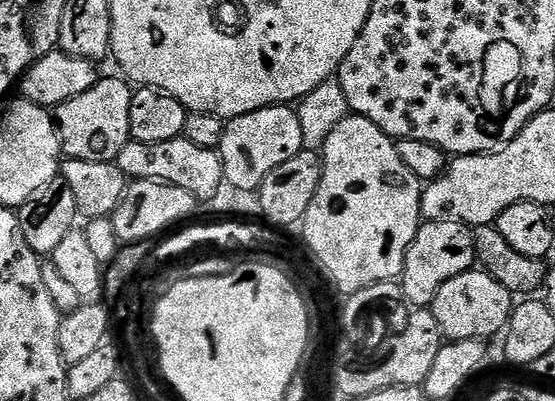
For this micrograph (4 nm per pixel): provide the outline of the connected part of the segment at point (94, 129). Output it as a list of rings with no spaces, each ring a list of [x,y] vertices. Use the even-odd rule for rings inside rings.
[[[101,77],[82,96],[66,100],[66,104],[55,107],[54,121],[60,135],[60,148],[65,159],[115,162],[132,137],[130,132],[130,100],[133,87],[123,77]]]

